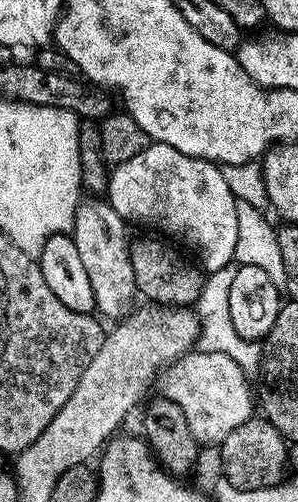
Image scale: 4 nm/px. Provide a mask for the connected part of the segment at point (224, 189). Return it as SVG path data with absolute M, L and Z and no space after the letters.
M151 143L135 159L127 159L110 172L107 200L130 226L146 225L146 230L170 233L174 242L182 241L206 274L234 264L235 239L239 235L238 200L224 172L213 162L188 157L175 147Z

